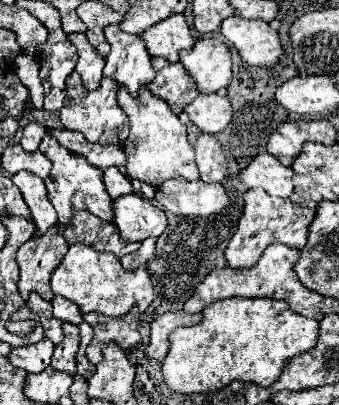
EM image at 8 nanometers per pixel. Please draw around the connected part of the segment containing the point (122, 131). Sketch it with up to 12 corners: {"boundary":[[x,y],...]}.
{"boundary":[[77,72],[67,78],[71,104],[59,110],[63,128],[89,142],[121,146],[129,120],[103,78],[87,92]]}

